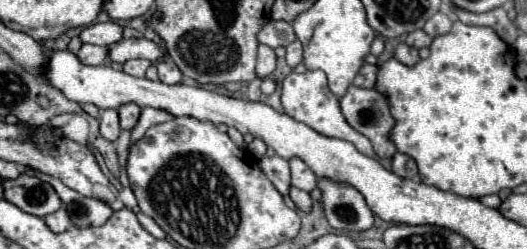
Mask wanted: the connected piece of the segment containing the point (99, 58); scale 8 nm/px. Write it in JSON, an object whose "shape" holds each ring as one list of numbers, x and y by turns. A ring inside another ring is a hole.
{"shape":[[83,44,77,58,83,62,83,64,103,64,107,62,107,48,103,46,95,46,95,44]]}

